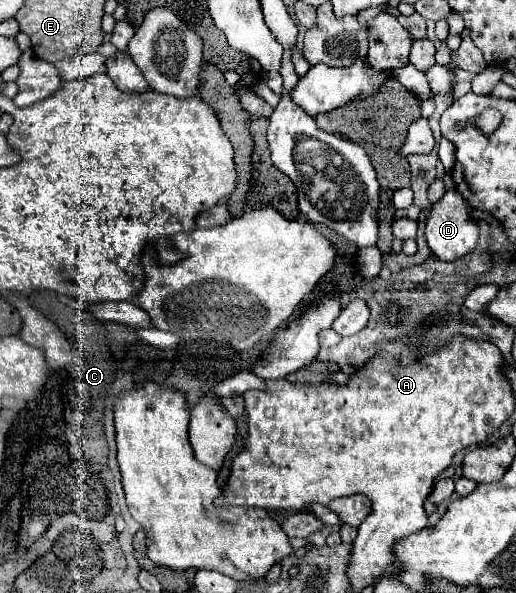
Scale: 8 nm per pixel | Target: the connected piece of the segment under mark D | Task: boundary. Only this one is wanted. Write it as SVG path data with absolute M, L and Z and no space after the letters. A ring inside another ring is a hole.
M448 190L444 198L432 206L430 216L426 220L426 242L432 254L442 262L454 262L470 254L478 242L478 232L478 226L470 218L470 206L466 206L466 200L462 200L456 190Z

